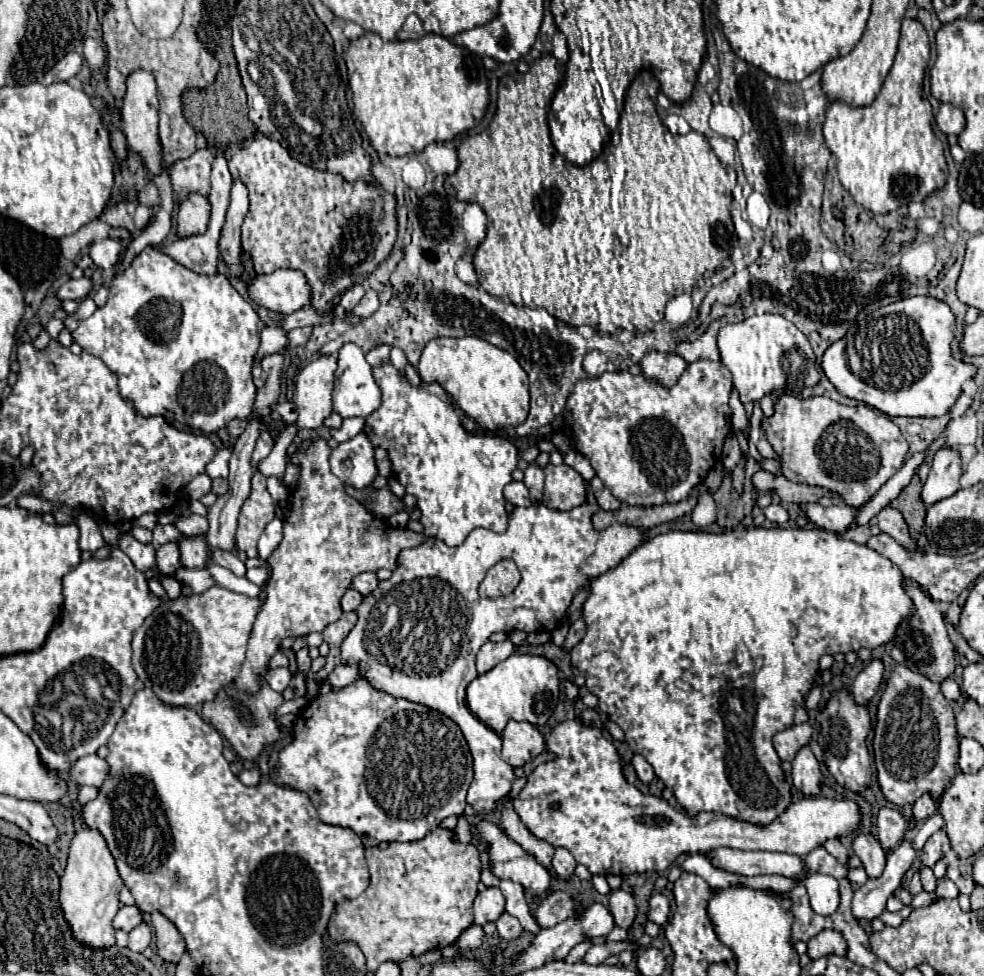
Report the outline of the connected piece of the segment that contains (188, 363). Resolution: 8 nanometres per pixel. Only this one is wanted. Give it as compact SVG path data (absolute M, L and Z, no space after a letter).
M147 246L133 262L131 266L113 278L111 286L109 286L109 302L103 306L103 308L97 308L95 314L87 320L83 320L77 330L73 332L73 342L77 342L85 352L101 358L119 378L119 390L121 390L121 396L131 400L137 408L137 412L141 416L155 416L155 414L161 414L163 418L167 420L177 420L181 424L187 424L191 428L197 428L205 434L211 434L211 432L217 432L221 428L227 426L227 422L231 418L247 418L253 410L253 404L255 404L255 396L257 396L257 388L251 380L251 368L253 368L253 358L255 358L255 352L259 348L259 334L263 330L263 322L261 318L257 316L255 308L229 284L229 280L223 276L223 274L213 274L213 276L207 276L207 274L197 274L193 270L187 270L183 266L179 266L171 256L167 256L161 248L153 248L153 246Z

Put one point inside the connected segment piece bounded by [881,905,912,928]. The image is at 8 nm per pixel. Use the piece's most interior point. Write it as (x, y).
(895, 919)

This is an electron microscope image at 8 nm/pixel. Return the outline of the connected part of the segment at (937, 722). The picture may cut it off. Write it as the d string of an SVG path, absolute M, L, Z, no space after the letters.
M903 664L895 666L877 706L873 754L879 786L887 802L907 806L923 794L931 794L933 800L939 800L957 774L959 740L953 708L941 694L937 682L923 678Z

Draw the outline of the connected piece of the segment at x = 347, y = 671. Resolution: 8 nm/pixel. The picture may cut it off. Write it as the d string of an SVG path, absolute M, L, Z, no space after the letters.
M339 664L335 666L335 670L321 682L325 684L331 684L333 688L345 688L349 686L351 682L355 682L359 678L359 670L355 666L345 666L345 664Z

